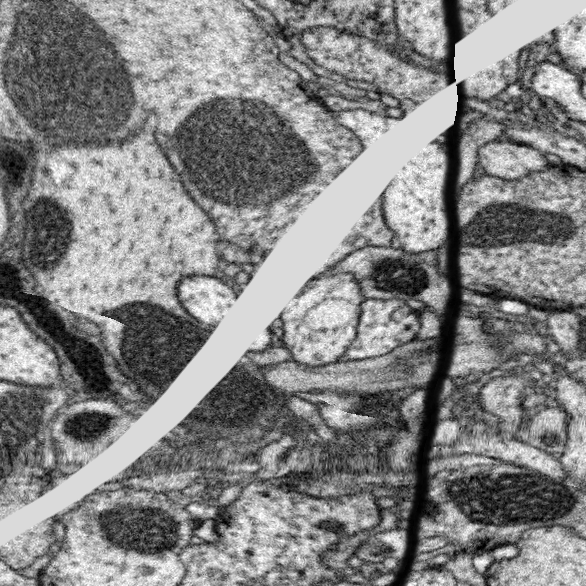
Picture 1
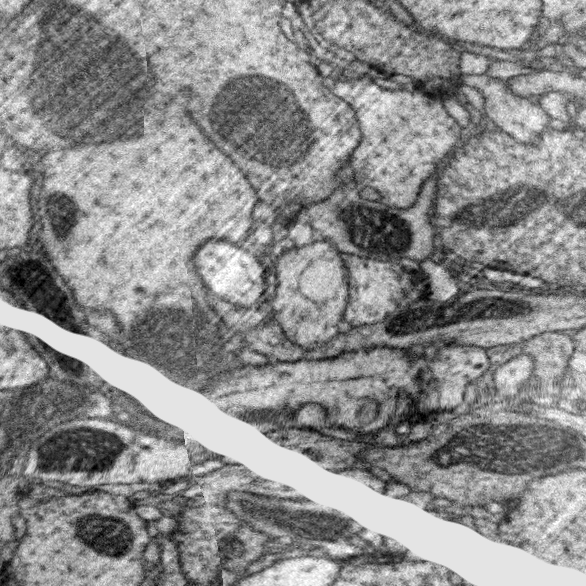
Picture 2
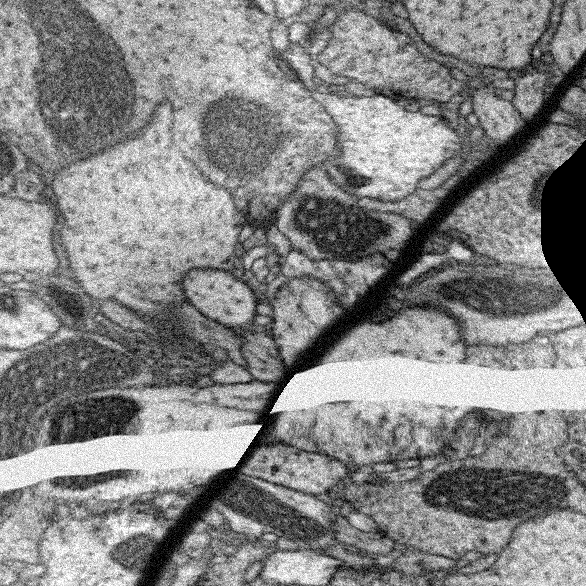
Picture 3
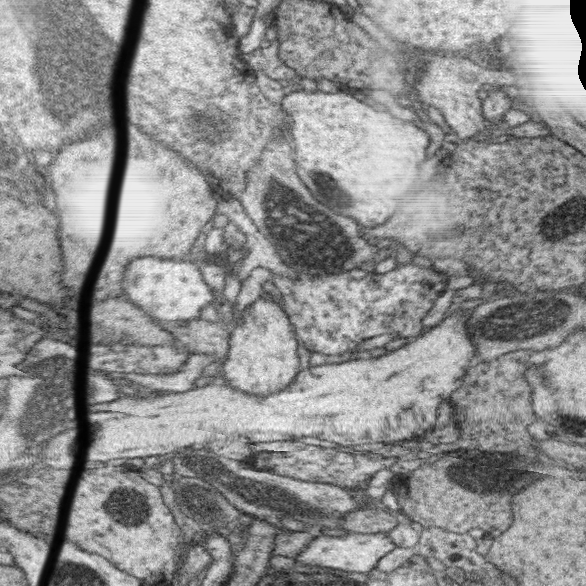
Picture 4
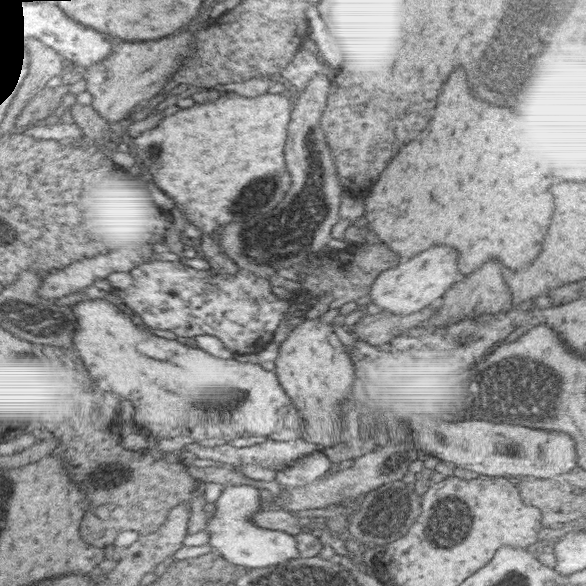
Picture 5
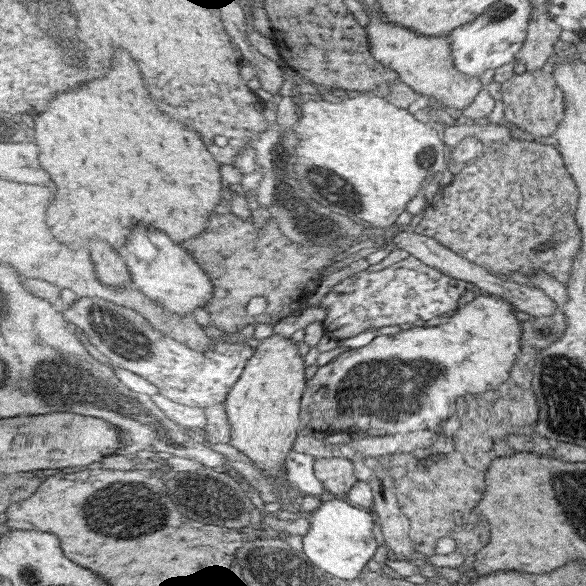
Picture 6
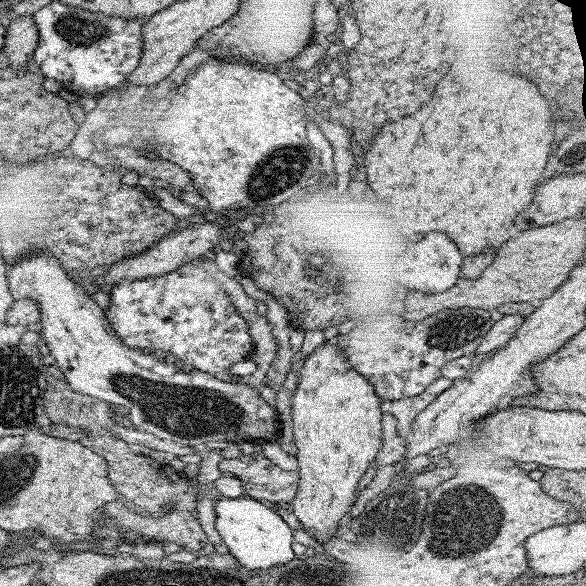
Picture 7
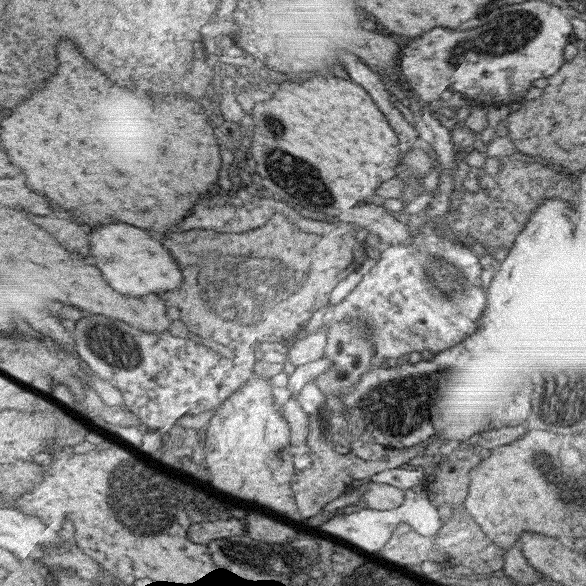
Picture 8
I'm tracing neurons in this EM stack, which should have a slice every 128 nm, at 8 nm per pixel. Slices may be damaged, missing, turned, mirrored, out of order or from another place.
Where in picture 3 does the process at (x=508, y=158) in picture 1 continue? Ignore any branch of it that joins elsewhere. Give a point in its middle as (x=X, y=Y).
(x=504, y=124)

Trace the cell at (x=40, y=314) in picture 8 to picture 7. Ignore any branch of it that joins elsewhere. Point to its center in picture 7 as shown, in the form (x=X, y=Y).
(x=500, y=331)

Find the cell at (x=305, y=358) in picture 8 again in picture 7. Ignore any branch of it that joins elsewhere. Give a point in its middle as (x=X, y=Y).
(x=263, y=352)

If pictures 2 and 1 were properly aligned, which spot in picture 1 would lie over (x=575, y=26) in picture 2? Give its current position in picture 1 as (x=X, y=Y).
(x=545, y=69)

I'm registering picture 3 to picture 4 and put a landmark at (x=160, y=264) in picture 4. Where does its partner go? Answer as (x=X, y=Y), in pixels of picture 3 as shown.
(x=197, y=269)

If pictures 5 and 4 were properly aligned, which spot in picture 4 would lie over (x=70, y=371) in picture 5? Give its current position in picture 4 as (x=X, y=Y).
(x=496, y=373)

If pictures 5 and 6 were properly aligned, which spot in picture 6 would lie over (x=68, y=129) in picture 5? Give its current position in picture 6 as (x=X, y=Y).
(x=497, y=131)

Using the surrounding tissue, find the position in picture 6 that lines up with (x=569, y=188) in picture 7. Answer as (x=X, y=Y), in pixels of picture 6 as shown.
(x=4, y=153)

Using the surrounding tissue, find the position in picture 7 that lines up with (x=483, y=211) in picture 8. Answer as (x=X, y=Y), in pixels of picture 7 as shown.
(x=99, y=217)

